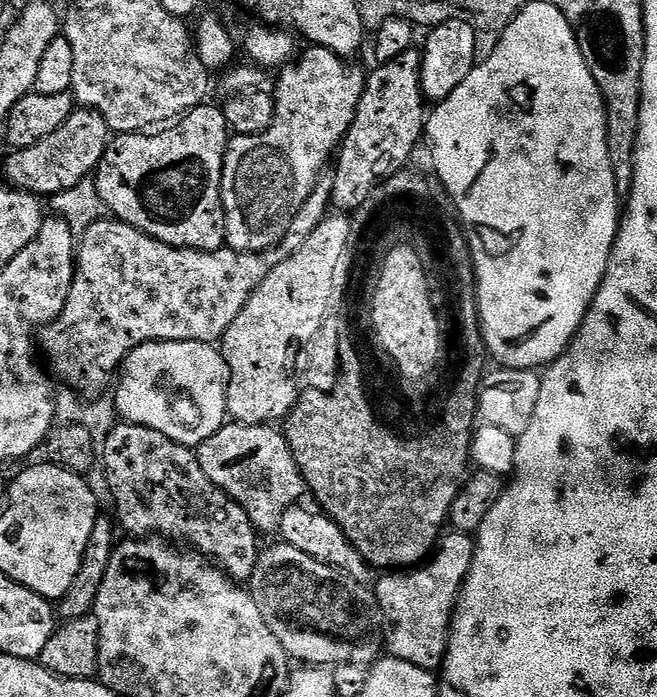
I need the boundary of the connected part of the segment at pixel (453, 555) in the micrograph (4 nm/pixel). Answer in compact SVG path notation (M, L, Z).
M452 530L441 535L438 547L427 562L407 570L389 571L381 575L384 577L380 581L375 581L376 601L380 603L384 615L384 643L387 655L410 662L430 673L435 673L443 665L444 656L448 652L448 636L452 633L452 615L456 613L456 603L460 600L460 592L464 588L475 557L475 539L467 532Z

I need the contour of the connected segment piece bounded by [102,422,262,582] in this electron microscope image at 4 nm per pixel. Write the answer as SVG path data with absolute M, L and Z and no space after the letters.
M127 422L117 423L107 436L108 441L102 444L102 469L113 490L114 511L120 515L119 527L124 527L128 531L125 533L136 538L179 538L195 546L237 581L251 581L262 551L258 529L238 502L234 502L221 488L214 486L210 478L206 478L206 470L202 470L196 452L189 445L174 442L158 430Z

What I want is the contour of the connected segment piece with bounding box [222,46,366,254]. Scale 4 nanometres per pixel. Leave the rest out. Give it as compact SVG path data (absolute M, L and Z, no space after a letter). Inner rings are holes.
M312 46L307 50L309 52L301 51L295 62L279 69L277 76L280 77L274 87L276 109L270 130L257 136L233 135L229 139L222 170L222 202L228 231L226 244L236 252L263 254L283 240L294 218L298 218L298 210L306 206L317 182L322 179L320 171L337 155L356 117L358 102L366 87L366 72L352 64L356 62L349 62L328 48Z

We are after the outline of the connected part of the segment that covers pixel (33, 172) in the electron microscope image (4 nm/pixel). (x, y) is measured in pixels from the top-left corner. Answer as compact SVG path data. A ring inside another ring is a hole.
M77 107L75 112L54 130L54 134L42 138L42 142L34 142L29 148L17 148L9 151L8 161L4 164L4 176L13 188L24 192L33 192L41 198L57 196L62 190L70 190L70 186L78 186L78 182L89 179L108 149L110 129L106 118L92 108Z

